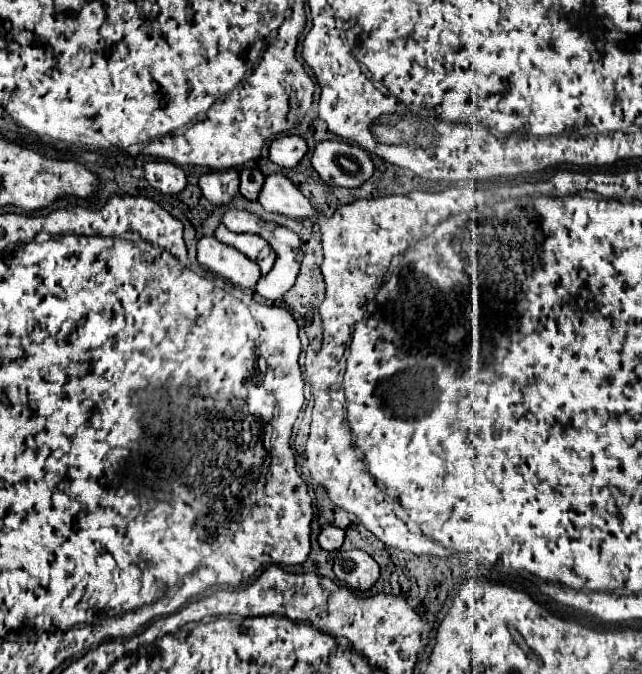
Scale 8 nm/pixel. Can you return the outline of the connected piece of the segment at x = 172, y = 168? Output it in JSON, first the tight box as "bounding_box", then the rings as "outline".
{"bounding_box":[145,161,187,195],"outline":[[[149,161],[145,163],[145,179],[149,185],[161,193],[177,195],[187,187],[185,171],[169,161]]]}

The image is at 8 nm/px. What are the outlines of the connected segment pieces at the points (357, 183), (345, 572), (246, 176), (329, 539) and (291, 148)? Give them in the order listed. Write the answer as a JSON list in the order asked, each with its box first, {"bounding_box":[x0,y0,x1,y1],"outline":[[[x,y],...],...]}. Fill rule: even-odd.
[{"bounding_box":[311,141,375,189],"outline":[[[321,141],[313,151],[311,165],[327,185],[347,189],[361,187],[375,171],[365,149],[341,141]]]},{"bounding_box":[333,549,381,591],"outline":[[[341,549],[335,555],[333,571],[343,585],[357,591],[371,589],[381,575],[381,569],[373,561],[373,557],[361,549],[351,549],[351,551]]]},{"bounding_box":[239,169,265,201],"outline":[[[243,169],[243,171],[239,173],[239,177],[241,177],[239,193],[241,193],[245,199],[249,199],[249,201],[257,201],[259,189],[263,187],[263,181],[265,181],[263,173],[261,173],[259,169]]]},{"bounding_box":[319,527,345,551],"outline":[[[325,527],[319,535],[319,545],[325,551],[337,551],[337,549],[341,549],[343,539],[345,539],[345,533],[339,527]]]},{"bounding_box":[269,135,307,167],"outline":[[[285,135],[271,143],[269,159],[281,167],[295,167],[303,157],[307,155],[307,143],[303,137],[297,135]]]}]

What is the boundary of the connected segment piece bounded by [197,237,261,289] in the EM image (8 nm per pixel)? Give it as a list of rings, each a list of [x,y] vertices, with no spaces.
[[[203,237],[197,243],[197,261],[209,271],[229,279],[241,289],[255,287],[261,273],[255,261],[249,261],[237,249],[217,241],[215,237]]]

